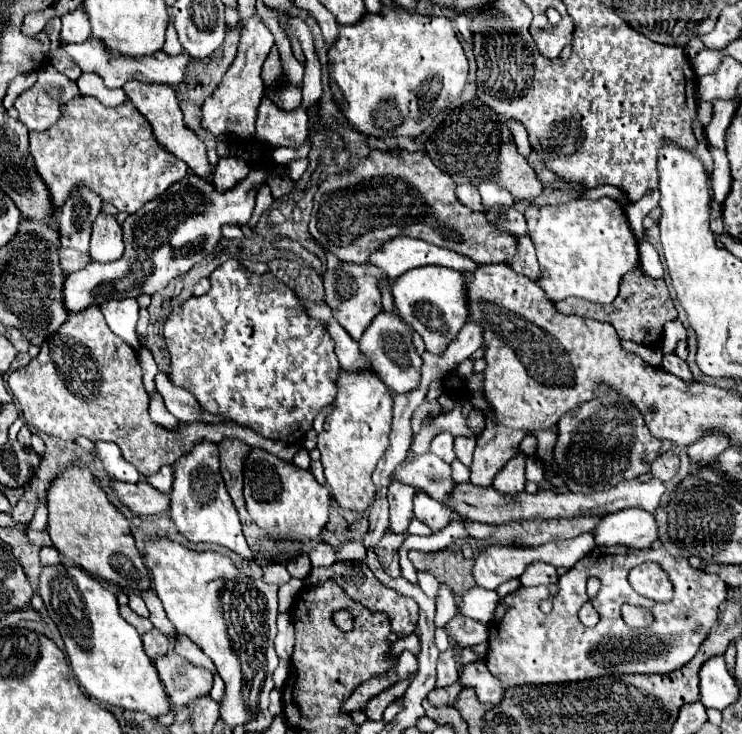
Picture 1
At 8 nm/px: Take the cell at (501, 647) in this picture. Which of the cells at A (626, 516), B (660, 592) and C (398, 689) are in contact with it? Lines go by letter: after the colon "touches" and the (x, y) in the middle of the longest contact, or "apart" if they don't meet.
A: touches (625, 546)
B: touches (645, 595)
C: apart

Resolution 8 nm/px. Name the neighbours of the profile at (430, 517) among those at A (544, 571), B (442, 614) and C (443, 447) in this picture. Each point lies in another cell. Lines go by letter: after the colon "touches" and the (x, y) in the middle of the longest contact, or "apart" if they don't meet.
A: apart
B: apart
C: apart

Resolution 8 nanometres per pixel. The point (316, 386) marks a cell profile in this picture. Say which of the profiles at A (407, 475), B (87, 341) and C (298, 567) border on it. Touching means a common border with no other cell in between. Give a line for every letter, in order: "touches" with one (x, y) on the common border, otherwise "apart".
A: apart
B: touches (262, 435)
C: apart

